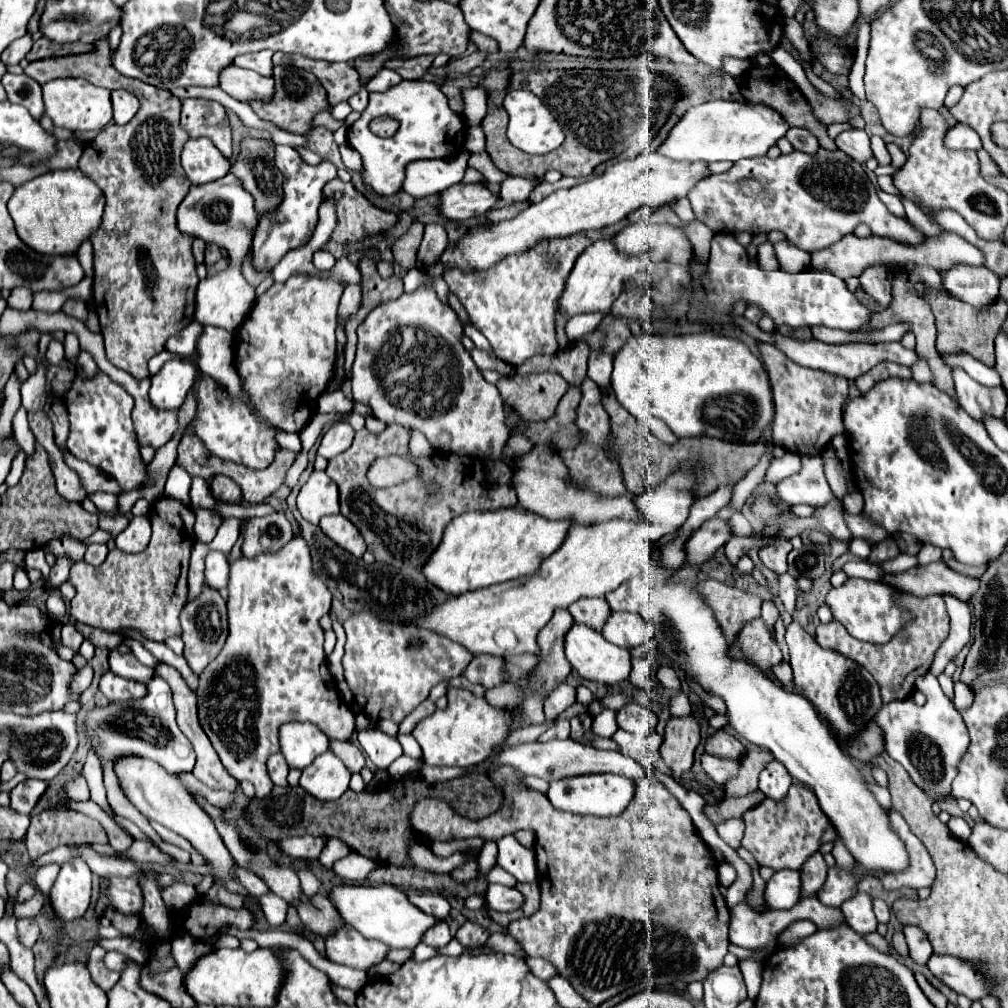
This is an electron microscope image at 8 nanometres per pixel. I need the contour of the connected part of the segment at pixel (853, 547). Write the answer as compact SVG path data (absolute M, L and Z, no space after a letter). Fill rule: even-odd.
M859 538L851 540L851 544L849 544L849 552L855 554L857 558L861 558L861 560L865 560L869 556L869 550L871 550L871 546L865 540L859 540Z

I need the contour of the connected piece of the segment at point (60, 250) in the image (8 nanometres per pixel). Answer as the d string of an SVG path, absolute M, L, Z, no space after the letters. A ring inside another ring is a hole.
M51 170L15 188L9 214L19 238L31 250L47 256L71 256L99 230L103 204L103 192L81 170Z

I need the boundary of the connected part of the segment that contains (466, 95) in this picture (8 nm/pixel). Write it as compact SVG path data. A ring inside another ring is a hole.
M480 86L462 91L463 116L468 129L479 125L487 114L487 100Z

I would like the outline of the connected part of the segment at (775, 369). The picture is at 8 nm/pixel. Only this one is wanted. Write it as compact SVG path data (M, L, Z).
M759 344L763 362L767 366L773 394L775 394L775 420L773 438L775 442L797 454L821 454L827 442L843 432L841 404L847 396L847 380L821 370L811 370L791 362L775 346Z

